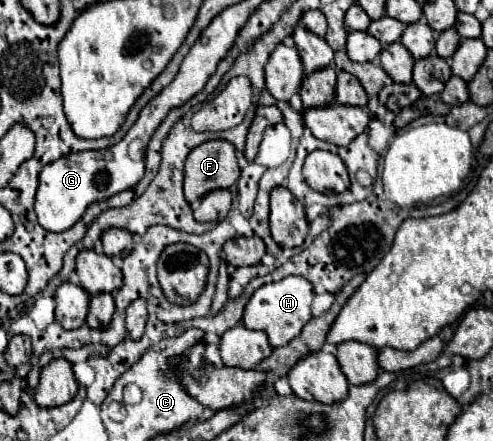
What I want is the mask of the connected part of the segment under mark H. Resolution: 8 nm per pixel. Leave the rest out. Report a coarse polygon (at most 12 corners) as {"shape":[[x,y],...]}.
{"shape":[[287,276],[261,286],[243,326],[273,348],[311,320],[313,284]]}

